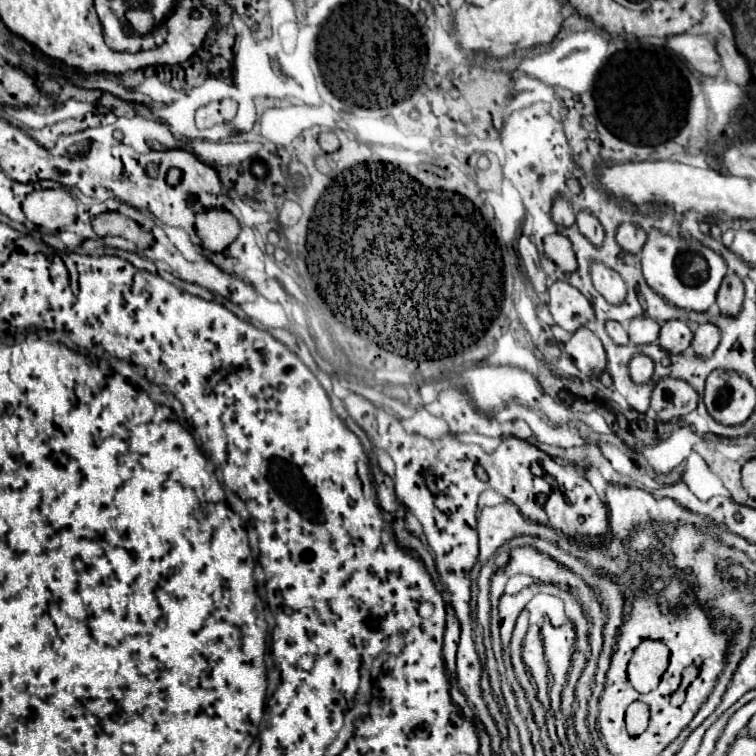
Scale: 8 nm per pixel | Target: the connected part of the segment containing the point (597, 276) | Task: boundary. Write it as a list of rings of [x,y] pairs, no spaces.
[[[592,262],[590,266],[590,276],[592,276],[592,284],[594,288],[610,302],[610,304],[620,304],[626,298],[626,284],[622,280],[622,276],[604,266],[602,262]]]

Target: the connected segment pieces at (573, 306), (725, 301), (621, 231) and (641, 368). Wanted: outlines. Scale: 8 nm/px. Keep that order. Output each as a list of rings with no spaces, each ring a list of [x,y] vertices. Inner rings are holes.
[[[556,280],[548,288],[548,308],[554,316],[554,322],[570,334],[594,318],[588,298],[584,298],[584,294],[580,294],[580,290],[576,290],[572,284],[562,280]]]
[[[728,272],[724,276],[724,282],[722,282],[722,286],[718,290],[718,296],[716,296],[716,302],[722,310],[722,314],[736,316],[742,308],[742,300],[744,300],[744,284],[740,282],[738,274]]]
[[[622,222],[618,226],[618,230],[616,230],[616,242],[620,244],[622,250],[636,254],[646,242],[646,232],[640,226],[636,226],[636,224]]]
[[[634,354],[630,360],[630,376],[636,384],[648,382],[654,374],[654,362],[646,354]]]

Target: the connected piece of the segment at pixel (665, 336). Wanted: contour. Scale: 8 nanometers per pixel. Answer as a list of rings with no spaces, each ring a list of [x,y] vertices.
[[[668,320],[668,322],[664,322],[664,326],[660,330],[658,342],[668,352],[684,352],[692,344],[692,330],[686,322]]]

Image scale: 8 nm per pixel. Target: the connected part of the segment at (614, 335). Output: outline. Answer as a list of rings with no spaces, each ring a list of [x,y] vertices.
[[[606,322],[606,330],[610,334],[610,338],[616,342],[616,344],[628,344],[628,334],[626,334],[626,328],[620,324],[620,322]]]

